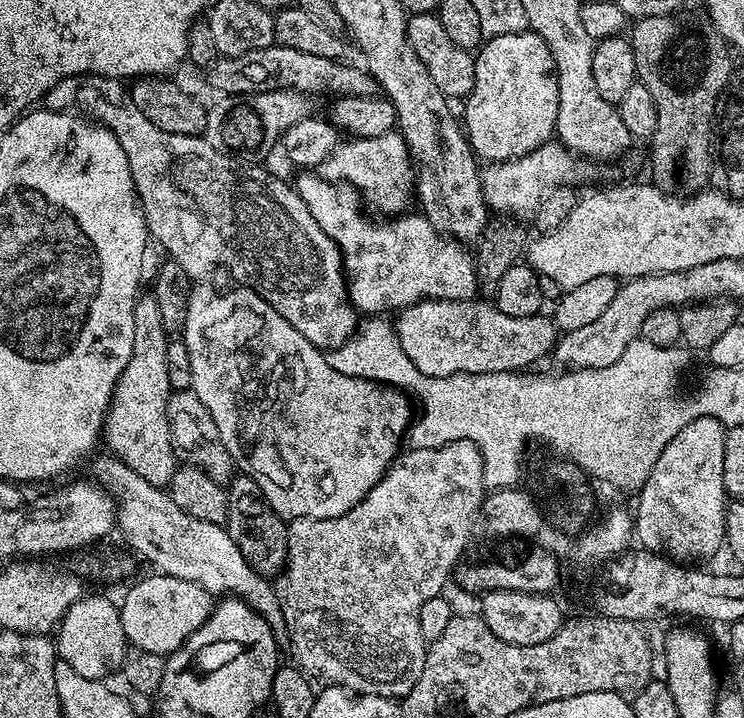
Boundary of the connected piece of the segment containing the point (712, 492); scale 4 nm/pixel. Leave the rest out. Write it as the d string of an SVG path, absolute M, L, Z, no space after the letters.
M699 416L663 448L651 468L650 477L637 493L638 502L634 507L634 536L645 551L688 564L723 549L728 505L722 478L726 436L727 428L716 418Z

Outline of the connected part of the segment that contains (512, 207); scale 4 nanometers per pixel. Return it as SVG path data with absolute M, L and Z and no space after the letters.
M549 142L516 160L496 162L482 176L484 199L491 211L512 218L535 217L538 206L551 188L579 185L584 176L585 161L559 142Z

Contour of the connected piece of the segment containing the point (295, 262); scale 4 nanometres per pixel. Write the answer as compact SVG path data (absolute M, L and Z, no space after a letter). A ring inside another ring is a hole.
M71 76L70 78L62 78L62 82L58 82L58 86L50 86L50 90L44 96L42 104L50 112L68 112L71 109L71 104L76 108L85 108L92 115L91 119L95 123L108 128L116 135L122 150L126 152L126 162L130 166L130 174L132 175L132 186L136 190L136 196L140 199L140 208L144 211L144 221L148 227L149 237L155 243L157 240L168 251L167 255L170 259L178 262L178 266L182 266L182 270L186 270L186 274L193 282L208 280L211 276L218 275L219 272L225 272L232 279L232 282L251 288L267 304L274 306L274 310L278 310L278 314L282 314L282 318L286 318L286 322L290 322L290 326L294 326L294 330L298 330L298 334L302 334L302 338L309 340L314 347L327 350L342 346L342 342L349 340L356 333L358 327L358 319L356 320L358 312L350 303L350 292L346 287L346 268L342 263L342 253L337 248L336 243L324 233L322 226L318 226L318 222L314 222L306 202L302 202L300 193L296 191L295 187L289 181L287 184L286 181L271 176L266 169L260 168L264 166L259 163L245 162L243 159L221 152L209 140L205 140L203 135L187 136L186 134L170 134L166 130L158 130L158 126L154 126L154 122L150 122L150 118L146 118L146 114L142 114L142 110L135 102L133 93L129 89L127 92L122 85L123 83L120 80L112 80L109 76Z

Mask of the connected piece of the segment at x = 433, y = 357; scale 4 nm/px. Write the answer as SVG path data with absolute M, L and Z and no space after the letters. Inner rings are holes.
M476 298L462 300L420 300L417 304L409 304L399 313L400 321L395 321L396 336L400 339L402 350L414 366L424 376L453 376L458 372L486 374L487 372L518 372L533 367L535 360L551 353L556 347L558 329L551 315L537 314L526 318L514 318L510 314L502 314L495 303L479 304Z

